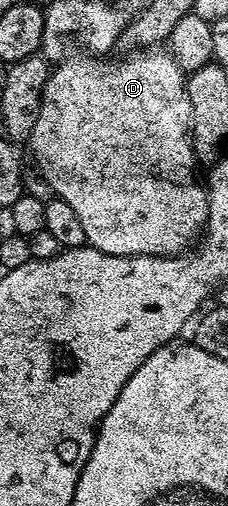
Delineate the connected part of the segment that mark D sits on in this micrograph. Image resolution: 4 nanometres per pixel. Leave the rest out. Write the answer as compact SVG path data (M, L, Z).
M162 48L141 49L129 56L119 57L119 62L106 62L110 60L99 60L94 56L75 56L66 59L65 62L57 63L50 71L50 79L44 84L44 92L42 93L42 103L40 104L40 116L36 116L36 128L32 128L28 145L30 150L34 153L34 158L37 169L48 180L48 184L53 188L55 195L62 198L68 204L68 208L72 208L72 212L76 212L76 217L80 220L80 225L84 228L84 236L87 243L93 246L94 249L111 254L117 258L131 258L132 256L156 256L157 258L173 258L183 252L189 251L195 245L196 239L203 233L206 217L210 215L210 199L208 197L208 190L205 185L198 183L198 178L194 175L194 166L196 167L196 159L194 156L194 147L190 144L190 101L188 100L188 92L186 91L187 75L176 64L176 60L169 52Z

